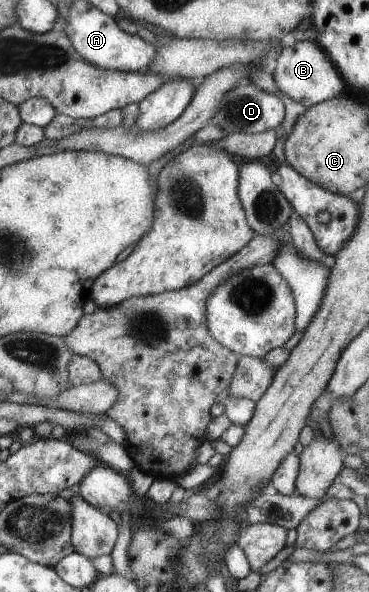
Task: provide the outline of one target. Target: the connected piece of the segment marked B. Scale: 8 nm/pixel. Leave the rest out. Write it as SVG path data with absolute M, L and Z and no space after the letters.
M311 40L297 41L290 47L284 46L274 61L274 71L271 73L276 89L302 107L310 107L343 93L344 83L332 60L326 57L322 47Z

